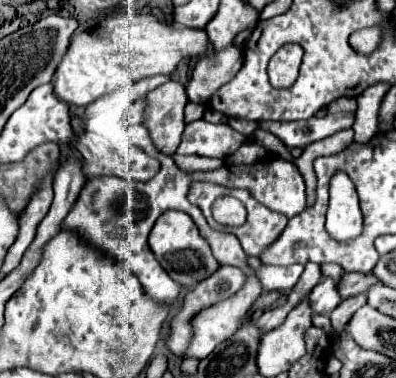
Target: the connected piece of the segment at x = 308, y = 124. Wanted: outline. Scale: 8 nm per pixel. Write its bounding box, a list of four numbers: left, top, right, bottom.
[259,114,353,148]

